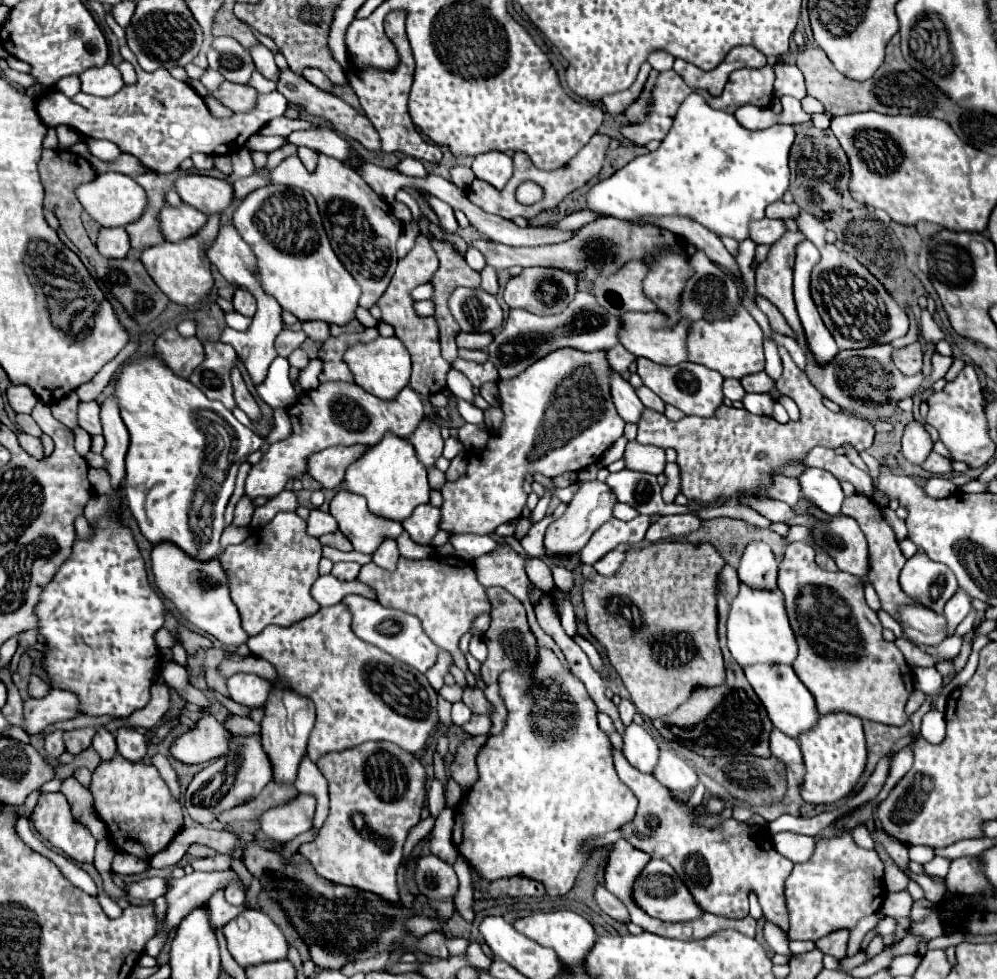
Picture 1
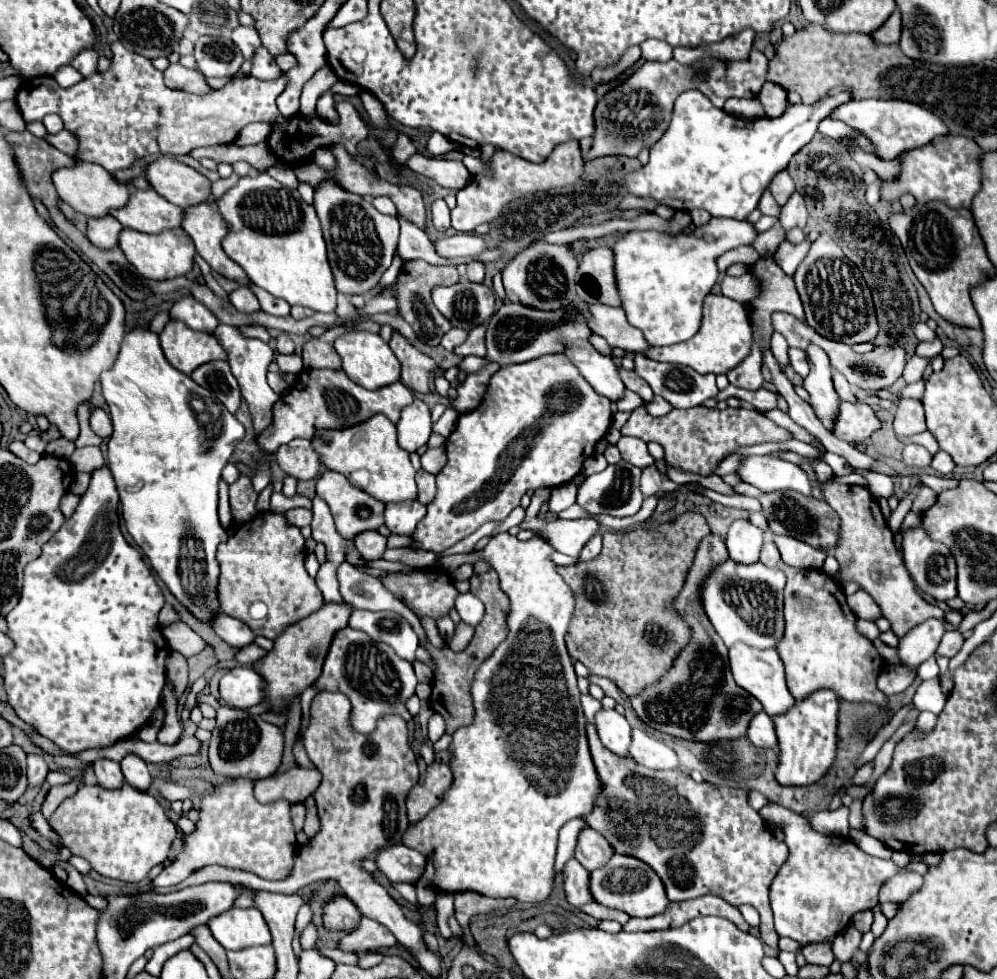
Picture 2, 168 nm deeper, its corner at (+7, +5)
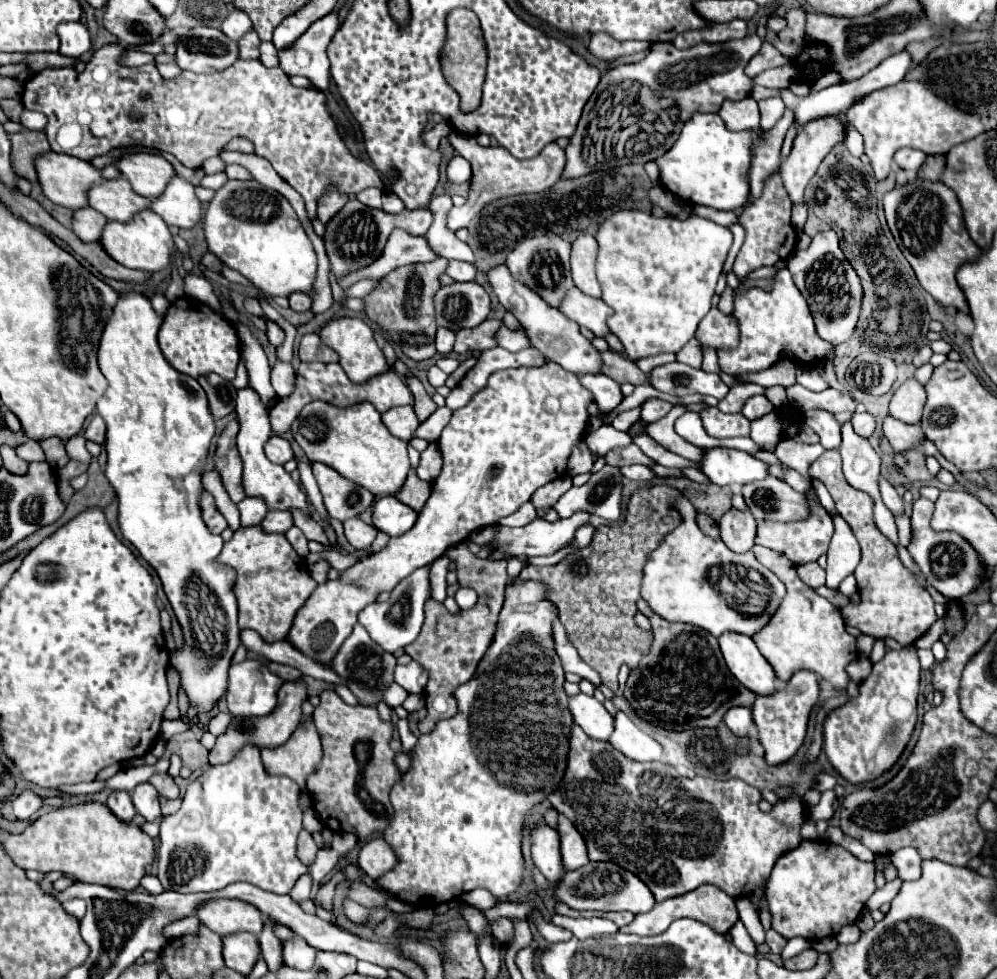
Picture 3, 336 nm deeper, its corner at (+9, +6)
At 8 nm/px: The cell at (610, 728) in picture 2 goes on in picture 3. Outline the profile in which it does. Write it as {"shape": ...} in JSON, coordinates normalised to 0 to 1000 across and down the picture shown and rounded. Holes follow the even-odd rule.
{"shape":[[[584,707],[578,711],[570,711],[570,723],[576,731],[576,740],[580,740],[592,754],[612,754],[616,746],[616,733],[596,711],[588,711]]]}

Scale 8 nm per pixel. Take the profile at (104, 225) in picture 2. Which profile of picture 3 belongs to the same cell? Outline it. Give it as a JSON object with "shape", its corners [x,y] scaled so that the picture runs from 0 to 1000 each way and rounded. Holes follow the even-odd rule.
{"shape":[[[90,210],[74,215],[72,219],[72,235],[82,247],[96,247],[100,243],[104,229],[106,223]]]}

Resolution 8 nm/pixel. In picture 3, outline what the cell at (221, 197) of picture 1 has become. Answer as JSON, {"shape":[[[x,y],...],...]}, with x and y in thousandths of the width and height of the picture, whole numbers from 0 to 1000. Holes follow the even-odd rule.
{"shape":[[[132,155],[116,163],[116,172],[130,186],[132,194],[144,202],[156,202],[164,196],[171,182],[177,178],[171,165],[158,157]]]}

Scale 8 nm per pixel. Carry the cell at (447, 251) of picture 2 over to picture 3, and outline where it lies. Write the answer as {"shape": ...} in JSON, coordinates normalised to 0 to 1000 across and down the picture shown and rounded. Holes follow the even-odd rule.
{"shape":[[[395,235],[387,247],[387,253],[383,257],[383,261],[379,261],[379,266],[375,266],[375,270],[353,278],[351,282],[343,282],[339,284],[339,290],[343,294],[353,292],[359,286],[365,284],[385,284],[389,282],[395,274],[399,272],[407,272],[407,270],[419,270],[419,268],[431,268],[435,266],[437,259],[431,255],[427,243],[423,241],[411,241],[405,235]]]}

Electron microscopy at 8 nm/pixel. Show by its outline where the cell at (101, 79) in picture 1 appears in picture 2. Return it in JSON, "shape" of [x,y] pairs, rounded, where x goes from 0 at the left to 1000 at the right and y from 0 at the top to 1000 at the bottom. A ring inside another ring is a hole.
{"shape":[[[88,50],[80,54],[74,62],[72,68],[82,75],[82,79],[92,79],[92,75],[98,75],[98,54],[94,50]]]}

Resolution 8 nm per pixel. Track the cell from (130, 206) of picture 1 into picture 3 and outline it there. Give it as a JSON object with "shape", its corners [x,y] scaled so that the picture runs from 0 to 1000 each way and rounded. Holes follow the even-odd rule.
{"shape":[[[52,153],[36,159],[34,172],[36,172],[38,186],[40,186],[40,192],[42,192],[44,200],[48,204],[52,204],[54,208],[64,210],[64,212],[70,212],[70,215],[84,212],[86,210],[86,194],[92,188],[102,186],[102,180],[100,180],[98,172],[94,172],[88,163],[80,163],[80,161],[66,159],[66,157],[56,157]]]}

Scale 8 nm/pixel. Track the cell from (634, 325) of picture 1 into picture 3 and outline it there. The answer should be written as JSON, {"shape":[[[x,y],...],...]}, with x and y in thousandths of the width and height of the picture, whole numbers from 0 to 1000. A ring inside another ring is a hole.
{"shape":[[[572,294],[572,298],[568,298],[560,317],[564,317],[564,321],[568,321],[580,333],[588,333],[590,337],[594,337],[596,343],[606,345],[612,339],[608,327],[614,321],[614,315],[608,313],[602,304],[588,302],[580,294]]]}

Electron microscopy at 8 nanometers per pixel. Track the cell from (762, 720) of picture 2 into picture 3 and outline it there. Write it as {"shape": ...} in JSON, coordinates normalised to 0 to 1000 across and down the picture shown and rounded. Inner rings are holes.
{"shape":[[[732,723],[726,731],[726,740],[738,750],[738,752],[748,752],[754,737],[754,725],[752,723]]]}

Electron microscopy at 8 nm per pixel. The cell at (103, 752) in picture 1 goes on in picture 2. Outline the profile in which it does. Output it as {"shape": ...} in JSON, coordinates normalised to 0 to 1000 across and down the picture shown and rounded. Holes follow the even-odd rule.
{"shape":[[[102,773],[102,775],[96,775],[92,777],[92,785],[98,794],[98,800],[102,804],[108,804],[108,806],[114,806],[114,804],[122,804],[124,800],[124,792],[120,788],[120,781],[108,773]]]}

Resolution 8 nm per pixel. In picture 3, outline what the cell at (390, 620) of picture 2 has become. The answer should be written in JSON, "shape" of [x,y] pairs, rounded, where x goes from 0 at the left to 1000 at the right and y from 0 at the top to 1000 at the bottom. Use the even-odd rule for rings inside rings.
{"shape":[[[425,578],[425,580],[419,580],[417,584],[413,584],[409,590],[405,590],[393,603],[393,607],[387,615],[369,617],[359,627],[359,635],[369,644],[371,652],[379,660],[383,660],[387,666],[395,668],[397,664],[415,656],[417,650],[421,648],[421,641],[425,637],[425,617],[427,617],[429,609],[431,609],[431,582],[429,582],[429,578]]]}

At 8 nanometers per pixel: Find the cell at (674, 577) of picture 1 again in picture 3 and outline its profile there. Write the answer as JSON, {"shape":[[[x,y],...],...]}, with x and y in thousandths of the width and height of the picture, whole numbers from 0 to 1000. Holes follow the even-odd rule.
{"shape":[[[654,494],[652,498],[638,501],[622,535],[600,537],[588,560],[572,564],[556,578],[528,578],[522,584],[524,592],[548,594],[550,611],[560,621],[570,654],[584,674],[594,680],[616,707],[620,705],[622,680],[630,678],[638,682],[654,658],[654,650],[638,641],[636,627],[638,613],[642,611],[646,574],[662,556],[660,552],[684,533],[684,527],[672,519],[674,507],[680,507],[680,501],[670,494]]]}

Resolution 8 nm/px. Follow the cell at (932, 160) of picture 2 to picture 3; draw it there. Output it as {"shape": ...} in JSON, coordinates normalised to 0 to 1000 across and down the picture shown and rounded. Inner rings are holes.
{"shape":[[[943,157],[931,159],[929,168],[923,174],[923,180],[925,182],[931,182],[931,184],[941,184],[943,178],[945,178],[945,172],[947,172],[947,161]]]}

